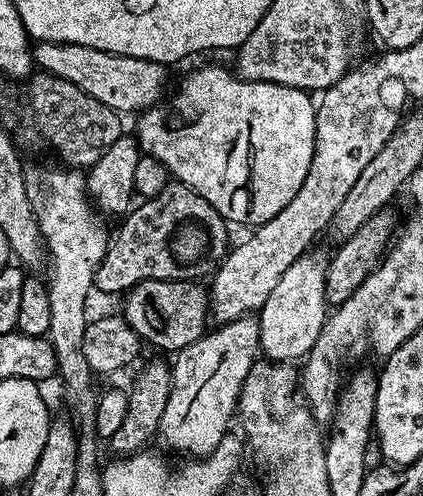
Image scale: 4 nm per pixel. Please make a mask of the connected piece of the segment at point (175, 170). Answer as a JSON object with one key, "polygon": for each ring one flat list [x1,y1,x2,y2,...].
{"polygon":[[205,64,189,72,168,98,140,113,135,139,146,156,159,158,167,166,170,177,178,184,195,190,230,225,256,226,275,218,303,186,315,150,315,118,317,105,314,97,291,86,271,82,242,80,236,71]]}

